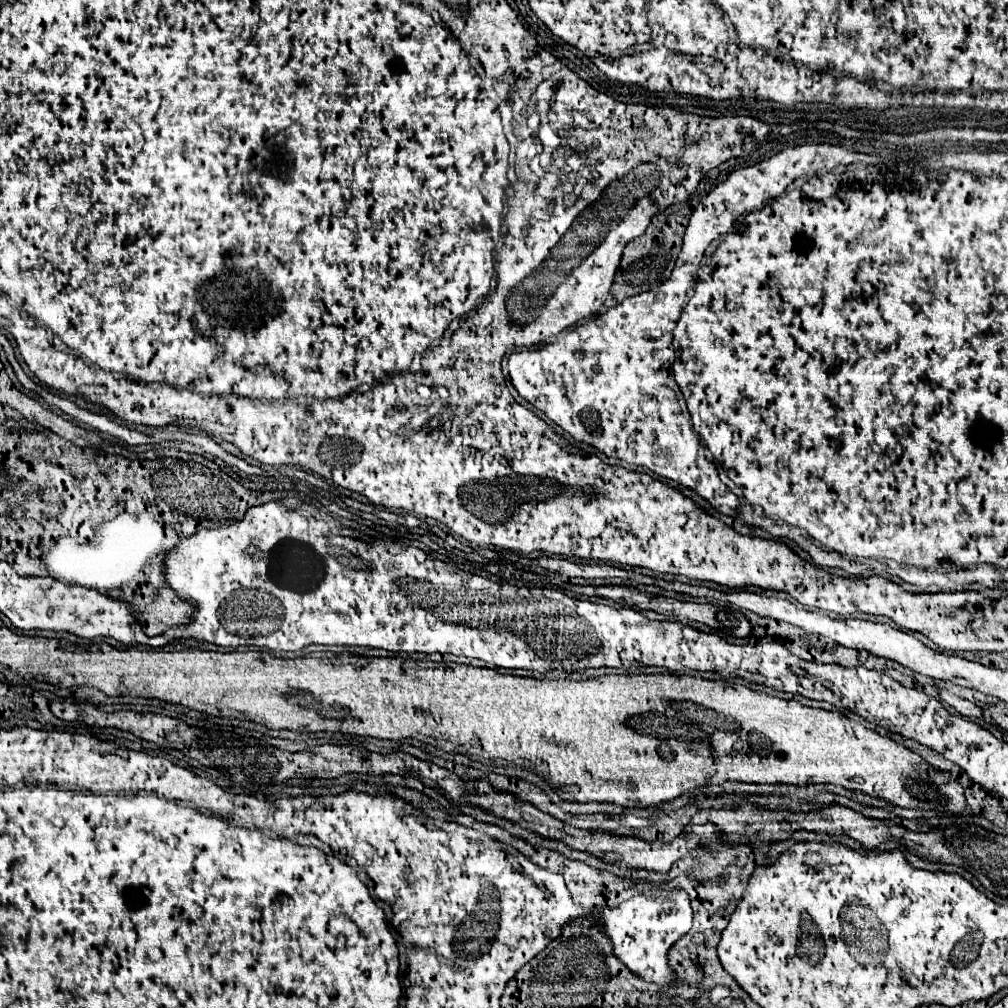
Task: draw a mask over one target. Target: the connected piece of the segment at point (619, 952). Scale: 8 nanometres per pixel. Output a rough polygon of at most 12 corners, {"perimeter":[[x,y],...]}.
{"perimeter":[[684,892],[596,908],[614,956],[676,986],[668,950],[692,926]]}

